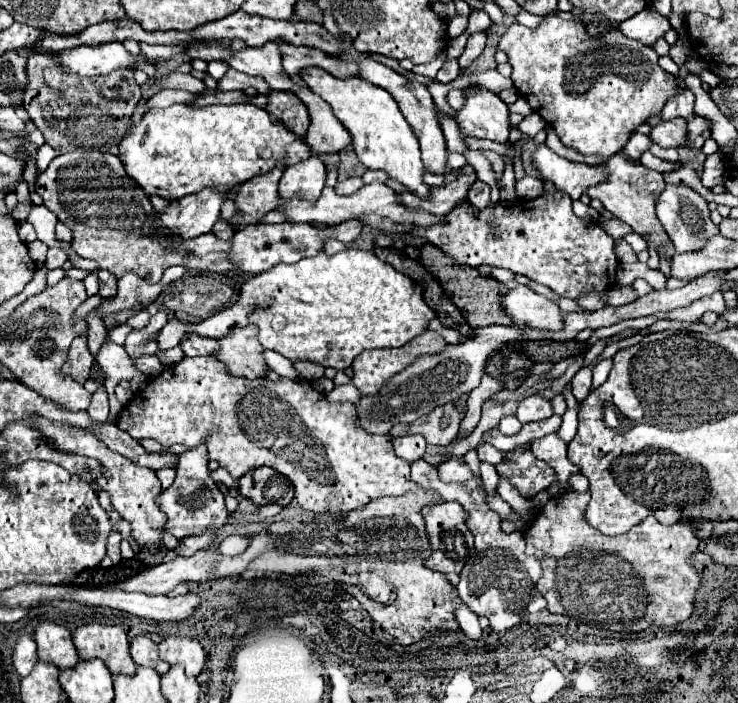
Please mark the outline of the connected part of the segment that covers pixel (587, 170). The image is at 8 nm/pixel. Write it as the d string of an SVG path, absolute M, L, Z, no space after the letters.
M539 145L533 155L533 161L545 181L555 183L555 187L567 193L573 201L579 199L587 187L597 185L599 181L607 181L607 173L595 165L573 163L555 155L547 145Z

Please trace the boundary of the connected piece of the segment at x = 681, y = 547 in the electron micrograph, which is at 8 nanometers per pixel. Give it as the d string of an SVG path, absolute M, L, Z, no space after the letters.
M567 491L551 499L537 511L531 527L527 527L523 533L527 541L525 553L541 561L543 575L537 581L537 591L547 599L549 611L575 617L579 623L595 625L615 633L641 633L651 625L677 627L679 623L687 621L695 609L697 591L701 587L701 575L691 565L691 555L701 543L701 539L695 537L695 529L685 521L661 525L655 517L647 517L629 533L617 537L597 537L597 531L591 529L591 525L587 525L583 519L590 498L588 492Z

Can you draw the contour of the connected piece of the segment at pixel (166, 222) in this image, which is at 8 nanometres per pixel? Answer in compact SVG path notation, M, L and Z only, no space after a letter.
M203 189L197 195L187 195L179 201L169 203L167 209L159 213L159 219L163 227L167 227L173 235L193 239L211 231L219 219L221 203L225 199L227 193Z

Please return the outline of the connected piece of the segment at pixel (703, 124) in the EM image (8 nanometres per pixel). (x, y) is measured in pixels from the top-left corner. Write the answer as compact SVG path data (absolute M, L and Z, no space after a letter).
M693 115L693 117L689 119L687 129L689 129L689 139L687 139L687 143L689 143L689 147L693 147L693 149L701 149L703 143L711 137L711 121L707 121L705 117Z

